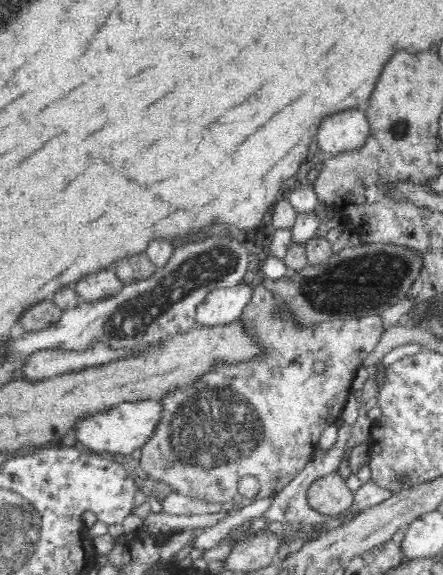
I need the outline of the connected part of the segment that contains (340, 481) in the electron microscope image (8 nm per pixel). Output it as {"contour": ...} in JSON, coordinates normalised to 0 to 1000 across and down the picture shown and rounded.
{"contour":[[[761,821],[722,826],[695,843],[700,880],[736,897],[763,896],[795,877],[799,856],[781,845],[781,833]]]}

